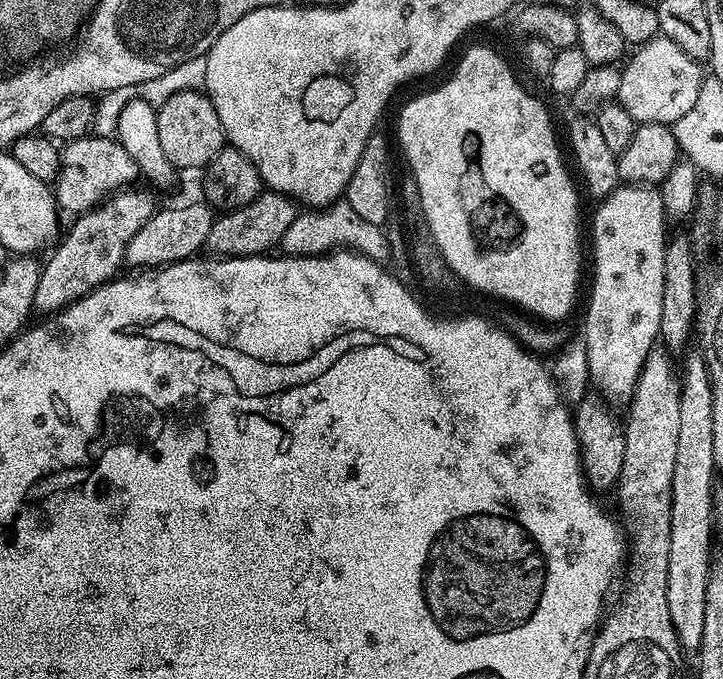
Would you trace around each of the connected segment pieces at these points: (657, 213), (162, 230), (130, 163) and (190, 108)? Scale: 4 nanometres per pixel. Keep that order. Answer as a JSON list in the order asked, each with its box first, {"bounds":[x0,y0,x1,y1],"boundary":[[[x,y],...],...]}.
[{"bounds":[582,184,666,402],"boundary":[[[624,184],[612,191],[609,196],[599,201],[596,213],[592,216],[592,297],[588,300],[588,309],[584,312],[584,329],[582,335],[586,342],[586,358],[590,366],[590,381],[595,391],[609,402],[621,400],[627,402],[632,398],[632,391],[638,382],[638,374],[642,374],[642,366],[646,358],[657,347],[660,340],[660,327],[662,326],[662,258],[664,257],[664,245],[666,243],[666,231],[664,232],[664,207],[659,191],[655,187],[642,184]]]},{"bounds":[123,202,214,270],"boundary":[[[207,202],[188,204],[185,208],[164,208],[152,215],[130,238],[130,246],[126,246],[123,263],[132,270],[155,270],[165,264],[176,264],[179,260],[191,260],[197,255],[199,248],[203,249],[208,243],[208,235],[212,229],[214,209]]]},{"bounds":[54,134,140,213],"boundary":[[[89,134],[81,140],[70,140],[63,145],[60,154],[60,166],[54,181],[56,203],[65,213],[88,212],[112,193],[129,187],[135,181],[132,179],[140,175],[139,166],[116,138]]]},{"bounds":[156,91,226,170],"boundary":[[[203,91],[170,94],[166,102],[158,105],[156,114],[163,153],[177,170],[203,169],[214,158],[214,154],[218,154],[218,150],[226,147],[222,118],[218,118],[218,110],[214,110],[212,99]]]}]

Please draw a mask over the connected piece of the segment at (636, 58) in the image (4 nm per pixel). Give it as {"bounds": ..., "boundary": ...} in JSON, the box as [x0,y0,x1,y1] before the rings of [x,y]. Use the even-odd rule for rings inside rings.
{"bounds":[616,34,706,126],"boundary":[[[659,34],[653,36],[651,40],[644,41],[633,52],[636,53],[633,56],[631,53],[627,57],[620,73],[616,100],[624,107],[626,114],[630,114],[630,118],[636,120],[637,125],[666,124],[671,126],[675,120],[682,118],[682,114],[686,114],[686,110],[690,110],[690,106],[694,106],[694,102],[698,102],[700,88],[706,79],[705,73],[700,73],[701,61],[692,60],[690,54],[686,54],[686,50],[682,50],[682,46],[678,46],[678,42]]]}

